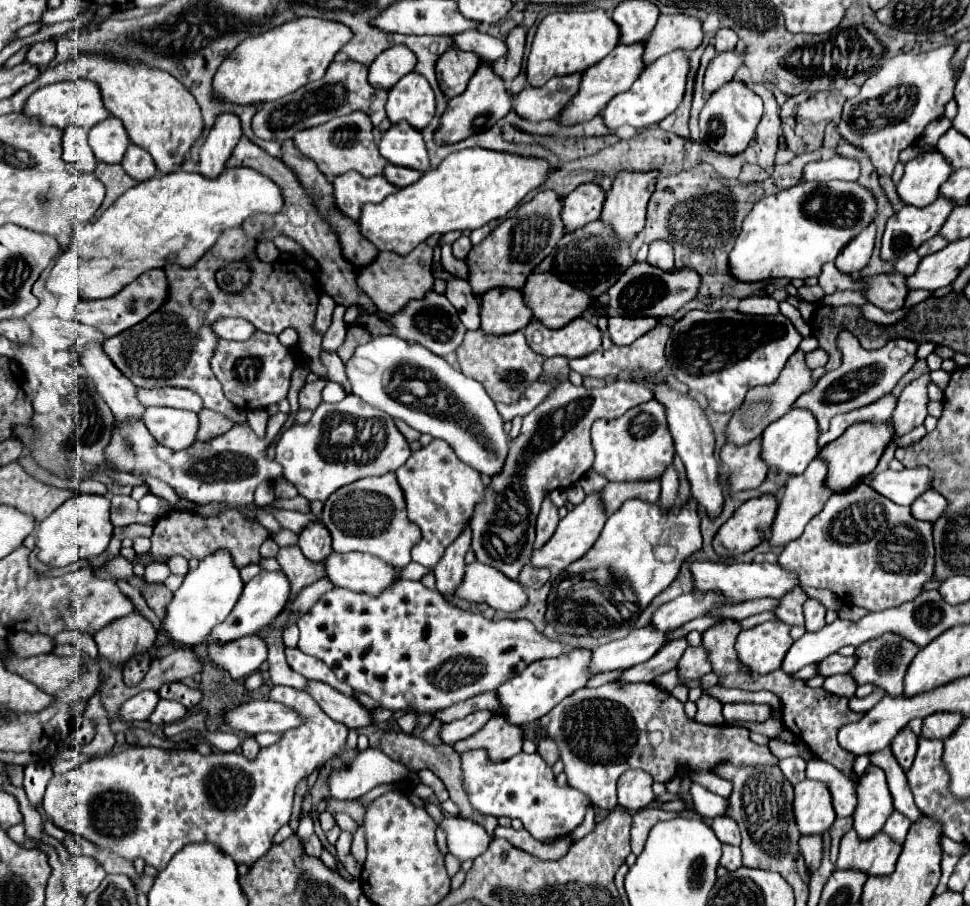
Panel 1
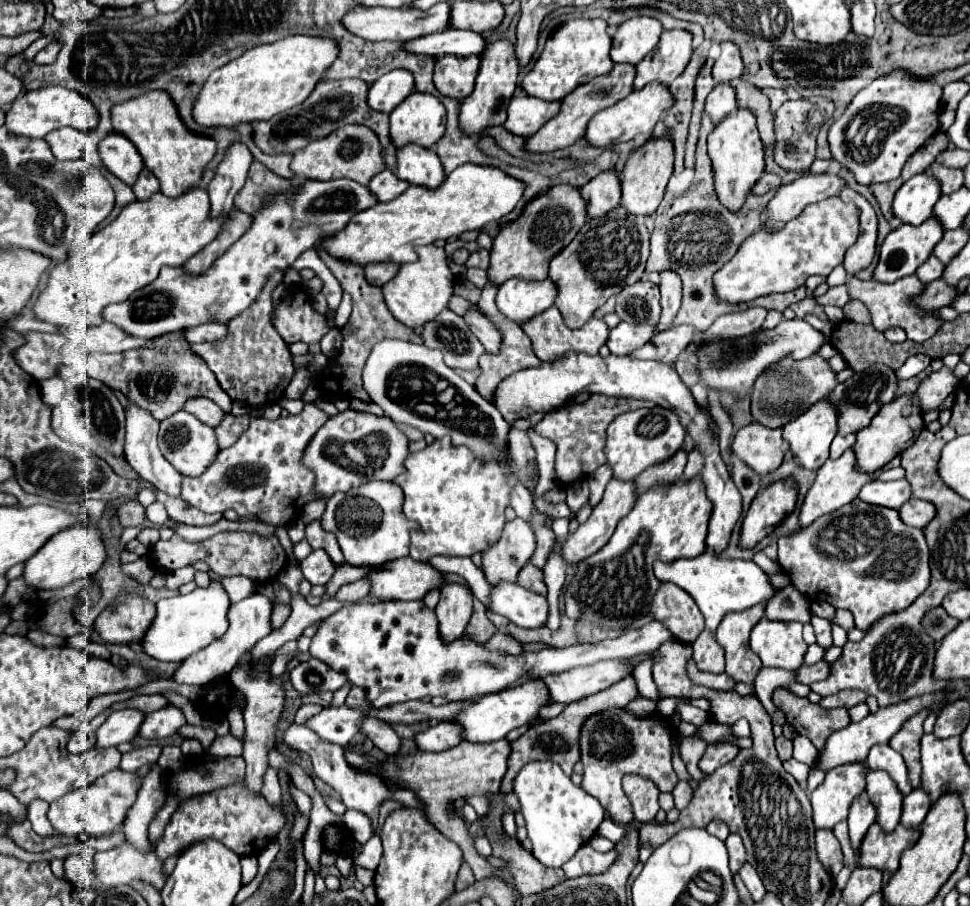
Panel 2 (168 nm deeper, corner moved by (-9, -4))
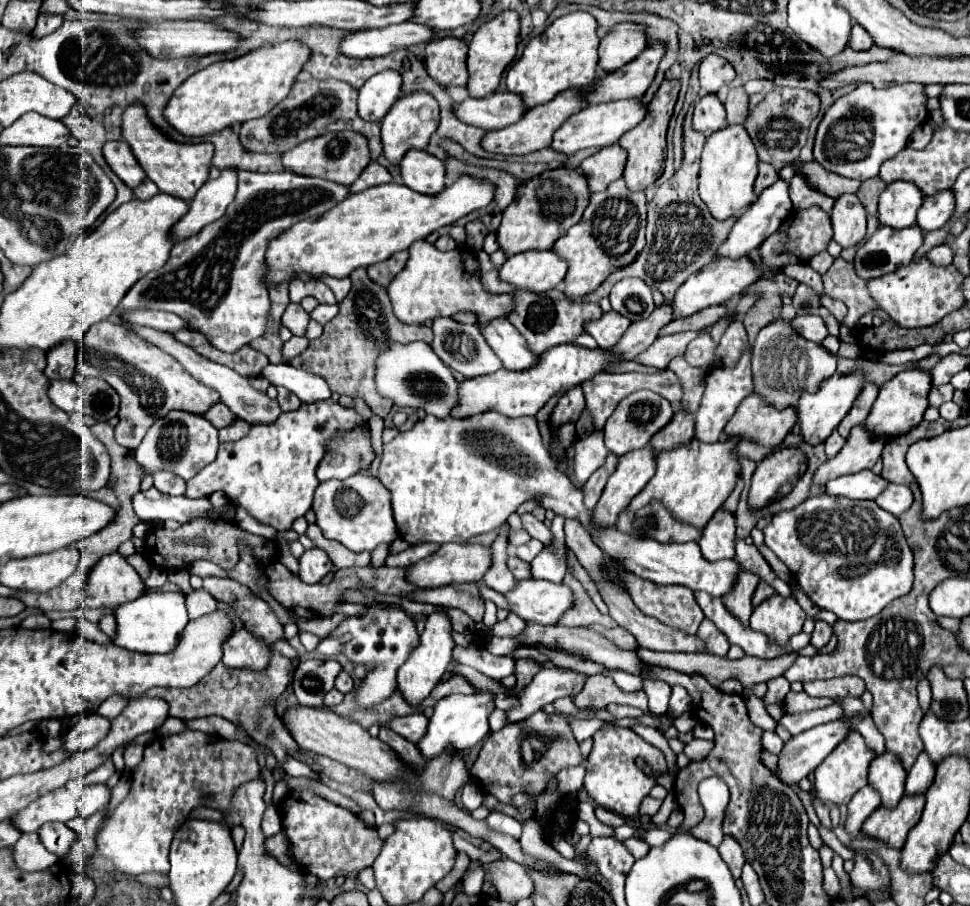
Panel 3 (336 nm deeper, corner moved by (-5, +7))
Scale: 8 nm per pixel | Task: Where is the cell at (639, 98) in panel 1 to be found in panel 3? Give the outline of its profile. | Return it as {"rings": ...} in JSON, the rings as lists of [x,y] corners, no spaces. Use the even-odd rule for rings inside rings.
{"rings":[[[638,97],[632,99],[620,99],[620,101],[610,101],[610,103],[598,103],[598,105],[588,105],[582,111],[574,113],[556,133],[554,133],[554,141],[552,141],[552,149],[566,153],[566,155],[574,155],[580,149],[586,147],[608,147],[612,143],[616,143],[624,131],[630,131],[632,127],[636,127],[646,115],[646,103]]]}

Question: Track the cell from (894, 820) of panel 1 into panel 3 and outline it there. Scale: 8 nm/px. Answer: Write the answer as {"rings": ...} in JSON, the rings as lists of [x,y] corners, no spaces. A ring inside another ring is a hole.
{"rings":[[[920,753],[906,777],[906,795],[926,793],[926,789],[934,781],[934,771],[936,771],[936,765],[932,765],[932,761],[928,761],[926,753]]]}

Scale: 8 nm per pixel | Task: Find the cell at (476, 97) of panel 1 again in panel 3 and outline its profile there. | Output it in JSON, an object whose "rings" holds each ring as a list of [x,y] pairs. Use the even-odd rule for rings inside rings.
{"rings":[[[514,11],[500,13],[498,17],[490,19],[474,33],[474,37],[470,41],[470,51],[468,51],[468,73],[470,73],[468,93],[470,93],[470,97],[482,99],[482,97],[488,97],[496,91],[504,69],[516,57],[518,33],[520,33],[520,21],[518,21],[518,13],[514,13]]]}

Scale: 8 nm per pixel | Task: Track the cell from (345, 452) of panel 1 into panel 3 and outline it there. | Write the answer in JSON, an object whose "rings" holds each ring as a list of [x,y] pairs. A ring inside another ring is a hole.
{"rings":[[[358,425],[356,429],[340,431],[332,437],[324,459],[318,465],[318,479],[346,479],[356,473],[370,473],[370,465],[376,459],[376,451],[372,447],[370,427]]]}

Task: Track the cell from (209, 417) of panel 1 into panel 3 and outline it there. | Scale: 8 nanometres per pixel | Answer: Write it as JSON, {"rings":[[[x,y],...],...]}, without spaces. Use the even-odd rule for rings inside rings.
{"rings":[[[234,419],[228,427],[220,429],[220,441],[238,441],[240,437],[244,437],[244,433],[248,433],[248,423],[242,419]]]}

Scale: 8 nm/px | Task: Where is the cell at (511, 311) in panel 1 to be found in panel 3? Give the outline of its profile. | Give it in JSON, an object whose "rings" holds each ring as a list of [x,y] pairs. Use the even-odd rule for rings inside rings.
{"rings":[[[528,251],[506,259],[500,267],[500,281],[510,283],[514,289],[528,289],[532,293],[544,293],[554,289],[566,275],[568,265],[556,257],[556,253]]]}

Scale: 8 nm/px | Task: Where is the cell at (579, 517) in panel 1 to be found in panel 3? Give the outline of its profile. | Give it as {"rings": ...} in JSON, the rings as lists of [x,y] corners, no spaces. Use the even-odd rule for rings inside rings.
{"rings":[[[652,449],[626,453],[618,459],[616,471],[608,477],[600,501],[592,511],[592,525],[598,529],[616,523],[618,513],[638,495],[656,471],[656,457]]]}

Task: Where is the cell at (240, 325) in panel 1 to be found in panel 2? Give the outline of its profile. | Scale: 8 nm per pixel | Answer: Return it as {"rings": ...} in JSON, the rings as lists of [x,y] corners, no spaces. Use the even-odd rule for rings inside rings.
{"rings":[[[200,324],[194,328],[186,328],[182,336],[192,344],[192,342],[212,342],[220,340],[226,336],[226,326],[222,324]]]}

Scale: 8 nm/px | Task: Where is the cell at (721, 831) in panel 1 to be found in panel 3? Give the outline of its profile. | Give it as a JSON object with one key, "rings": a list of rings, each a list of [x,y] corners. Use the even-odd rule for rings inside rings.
{"rings":[[[724,835],[724,841],[722,841],[722,845],[718,847],[718,851],[720,851],[722,859],[728,863],[734,879],[738,879],[740,873],[742,873],[742,865],[744,865],[744,861],[746,861],[746,859],[744,859],[744,853],[742,853],[742,847],[738,845],[738,841],[736,841],[732,835]]]}

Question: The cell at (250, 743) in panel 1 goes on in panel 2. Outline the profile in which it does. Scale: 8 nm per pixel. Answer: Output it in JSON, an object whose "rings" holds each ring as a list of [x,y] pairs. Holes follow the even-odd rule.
{"rings":[[[268,768],[264,776],[264,786],[262,786],[262,796],[270,806],[280,806],[280,784],[278,784],[278,772],[274,768]]]}

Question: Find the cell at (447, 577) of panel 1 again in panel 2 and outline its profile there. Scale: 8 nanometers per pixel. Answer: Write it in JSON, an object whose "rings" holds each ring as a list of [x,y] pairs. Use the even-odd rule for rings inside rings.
{"rings":[[[446,584],[440,592],[436,618],[444,642],[458,640],[472,616],[472,592],[460,584]]]}

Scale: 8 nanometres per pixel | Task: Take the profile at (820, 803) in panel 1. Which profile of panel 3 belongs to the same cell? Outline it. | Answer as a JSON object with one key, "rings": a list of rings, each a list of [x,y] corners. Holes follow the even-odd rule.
{"rings":[[[852,733],[852,737],[846,737],[844,743],[840,743],[824,761],[820,767],[814,771],[814,789],[816,789],[816,799],[820,803],[836,803],[836,805],[846,805],[852,795],[862,789],[868,781],[868,765],[876,757],[872,749],[864,745],[864,739],[858,733]]]}

